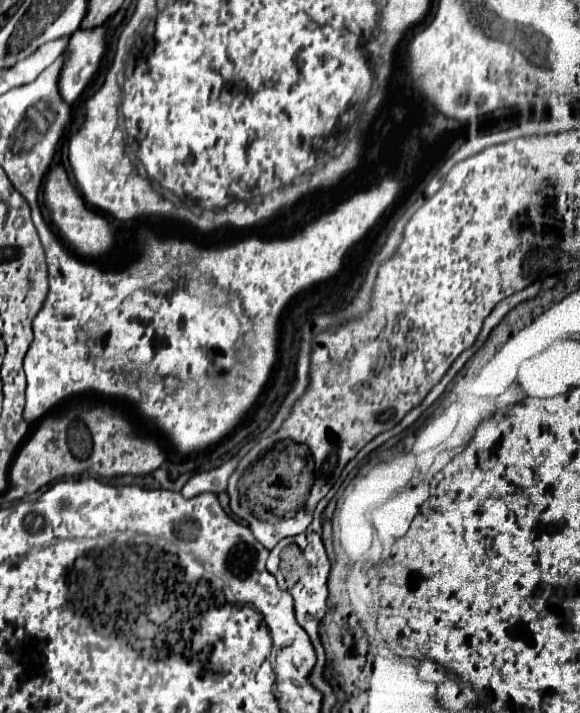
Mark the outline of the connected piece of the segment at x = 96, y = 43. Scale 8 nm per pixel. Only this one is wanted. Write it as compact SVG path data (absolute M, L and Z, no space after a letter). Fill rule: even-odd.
M105 26L93 30L77 30L69 36L69 44L63 50L63 68L59 72L59 96L73 104L93 74L99 68L99 60L105 52Z

